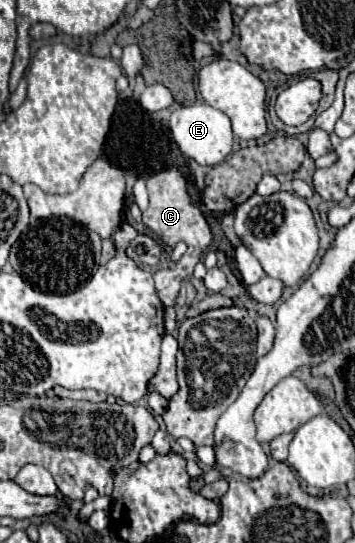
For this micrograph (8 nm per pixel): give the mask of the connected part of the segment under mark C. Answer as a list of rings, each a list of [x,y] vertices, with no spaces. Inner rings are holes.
[[[172,166],[169,169],[160,171],[157,175],[153,175],[153,177],[148,177],[146,185],[149,194],[149,208],[142,214],[142,222],[153,233],[157,233],[159,239],[165,245],[175,247],[179,241],[183,241],[187,245],[185,255],[175,265],[175,271],[179,273],[179,277],[187,279],[187,277],[193,275],[195,265],[201,261],[201,254],[207,250],[207,247],[213,241],[209,225],[207,225],[207,221],[200,209],[191,203],[191,197],[187,191],[187,182],[177,167]]]

